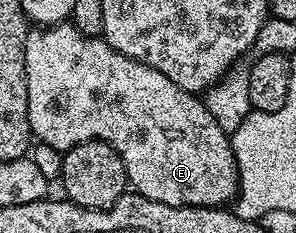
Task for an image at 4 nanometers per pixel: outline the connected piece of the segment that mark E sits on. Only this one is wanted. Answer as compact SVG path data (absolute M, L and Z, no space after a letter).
M72 23L30 32L25 42L25 74L29 131L38 142L60 151L84 141L107 142L123 159L128 184L159 203L225 207L236 198L239 174L230 134L218 127L198 94L179 88L167 75L115 51L101 37L86 37Z

